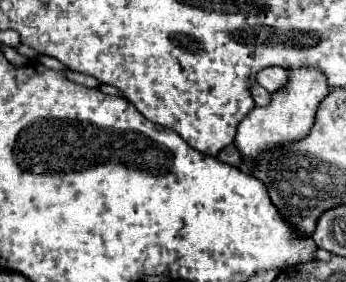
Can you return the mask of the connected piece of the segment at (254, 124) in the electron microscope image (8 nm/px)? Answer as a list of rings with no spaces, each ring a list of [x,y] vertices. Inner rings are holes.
[[[292,69],[290,85],[286,85],[282,91],[274,93],[268,107],[252,109],[250,115],[246,115],[246,119],[242,119],[242,123],[238,125],[234,145],[240,151],[242,161],[254,165],[260,155],[272,151],[274,147],[304,139],[310,133],[310,129],[314,127],[318,107],[326,95],[328,95],[328,85],[326,85],[326,77],[320,71]]]

